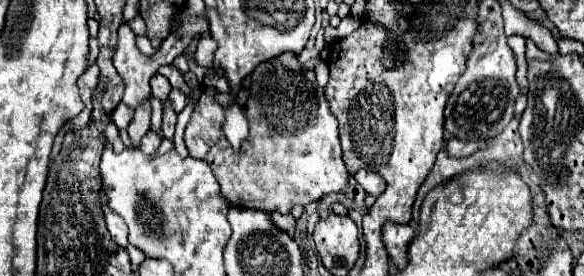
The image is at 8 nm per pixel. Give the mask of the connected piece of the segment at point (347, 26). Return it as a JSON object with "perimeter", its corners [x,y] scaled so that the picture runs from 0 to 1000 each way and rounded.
{"perimeter":[[[592,62],[592,69],[586,69],[582,91],[579,91],[579,134],[592,134],[592,127],[599,127],[599,120],[610,112],[610,105],[613,105],[613,69]]]}

